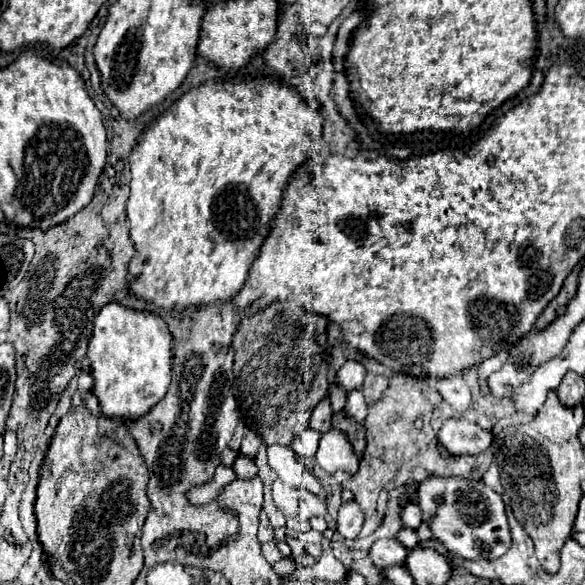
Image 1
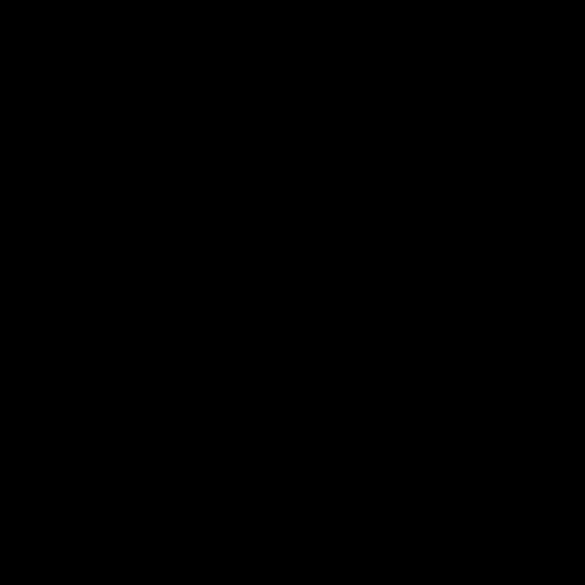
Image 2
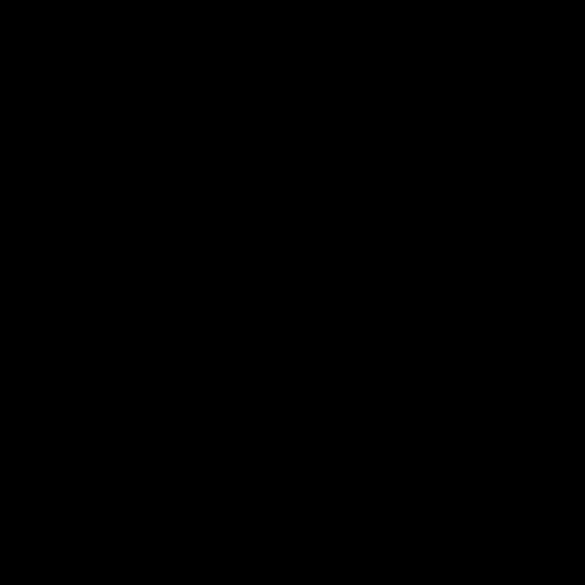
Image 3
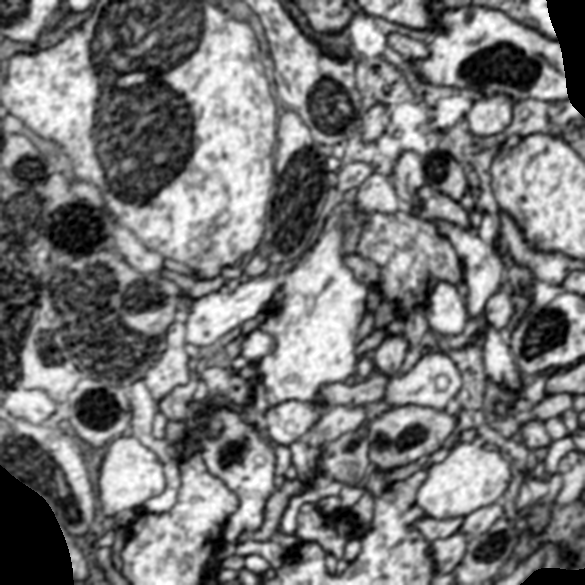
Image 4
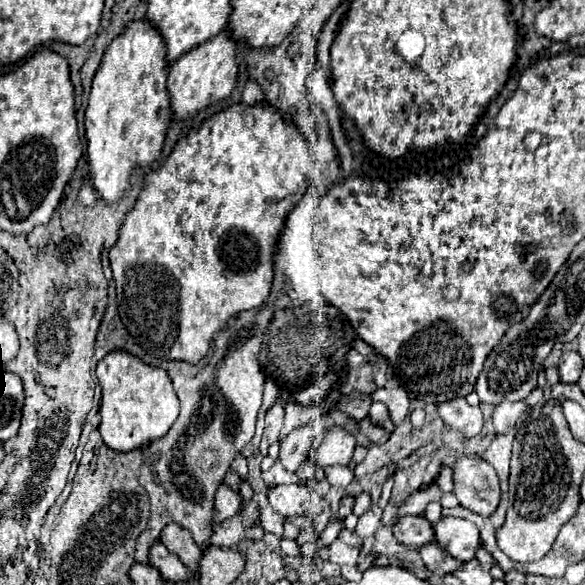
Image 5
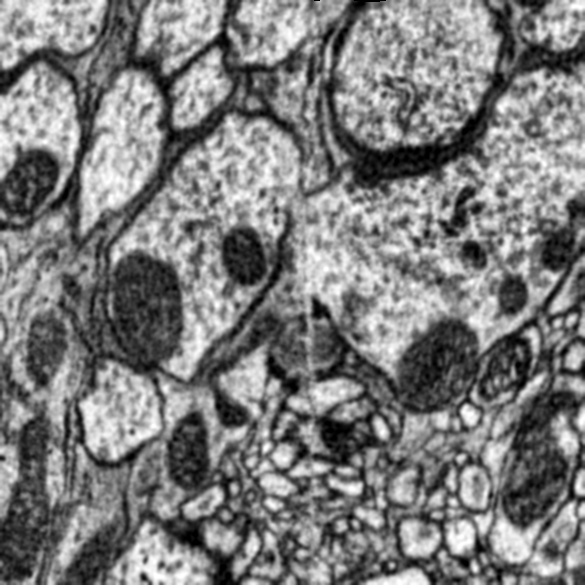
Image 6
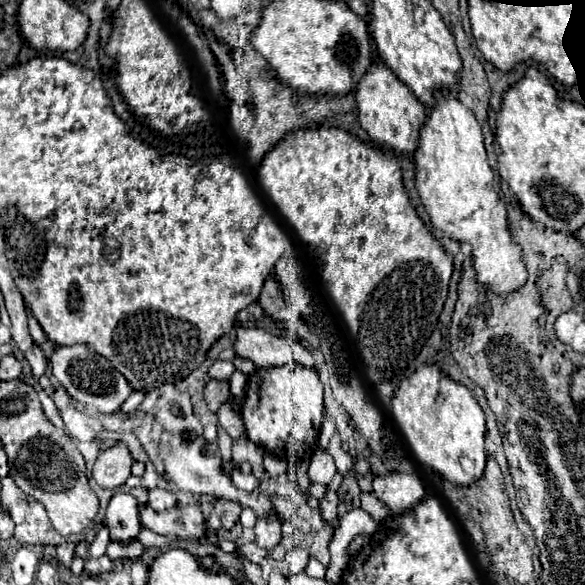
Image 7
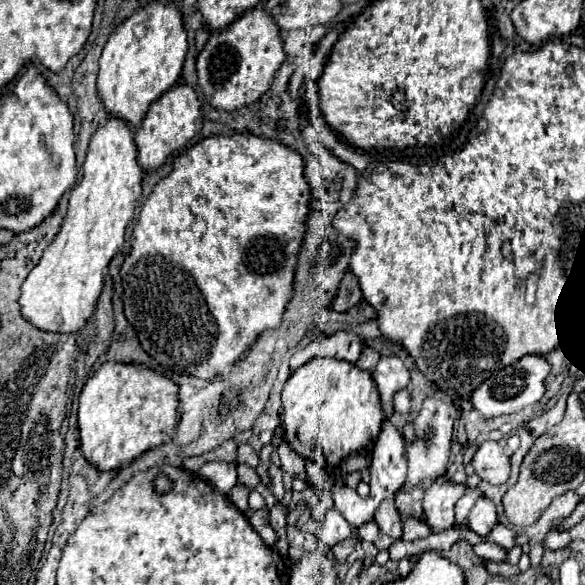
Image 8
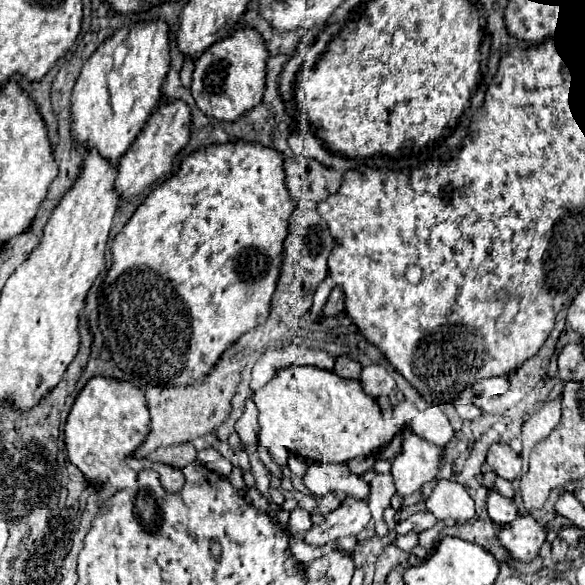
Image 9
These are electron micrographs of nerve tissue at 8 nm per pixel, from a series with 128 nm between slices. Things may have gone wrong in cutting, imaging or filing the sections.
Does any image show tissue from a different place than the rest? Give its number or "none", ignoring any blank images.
4

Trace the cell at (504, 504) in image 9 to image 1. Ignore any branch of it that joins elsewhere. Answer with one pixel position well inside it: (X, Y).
(432, 570)

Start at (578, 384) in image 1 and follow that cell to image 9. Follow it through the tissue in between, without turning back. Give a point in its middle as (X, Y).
(572, 367)

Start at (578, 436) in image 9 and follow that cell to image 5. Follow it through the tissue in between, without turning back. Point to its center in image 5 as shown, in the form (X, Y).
(549, 461)

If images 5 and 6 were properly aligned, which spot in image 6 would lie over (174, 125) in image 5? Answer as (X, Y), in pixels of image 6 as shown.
(182, 123)

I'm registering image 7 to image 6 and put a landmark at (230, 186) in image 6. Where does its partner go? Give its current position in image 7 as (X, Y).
(329, 196)

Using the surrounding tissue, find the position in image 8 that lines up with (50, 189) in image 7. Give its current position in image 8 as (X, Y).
(550, 186)

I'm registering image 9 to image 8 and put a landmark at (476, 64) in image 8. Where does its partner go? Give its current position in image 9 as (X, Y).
(471, 61)

